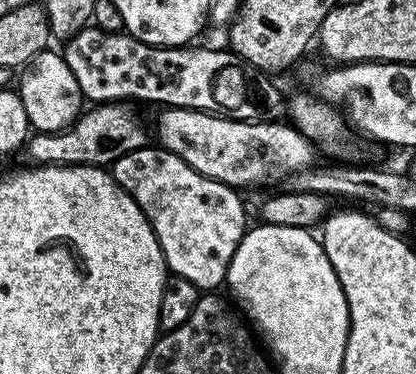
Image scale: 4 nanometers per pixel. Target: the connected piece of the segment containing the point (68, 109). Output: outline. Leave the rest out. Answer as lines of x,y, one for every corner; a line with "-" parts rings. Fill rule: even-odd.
46,49
32,58
20,72
21,79
17,81
17,92
24,104
28,126
40,133
58,133
74,124
74,121
82,112
85,98
65,63
60,52

